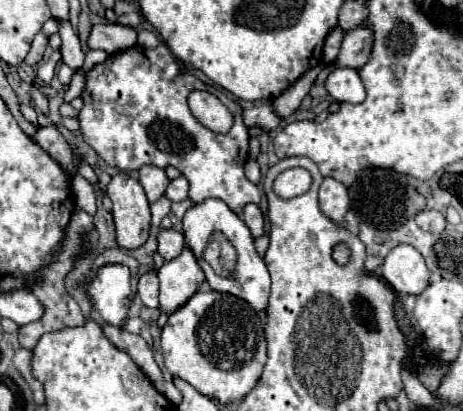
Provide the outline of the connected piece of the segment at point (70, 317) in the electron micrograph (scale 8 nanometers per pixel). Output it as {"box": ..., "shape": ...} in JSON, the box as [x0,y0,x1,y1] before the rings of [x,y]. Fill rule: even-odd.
{"box":[19,206,93,350],"shape":[[[75,206],[75,212],[73,212],[73,216],[71,216],[71,222],[69,222],[69,226],[67,226],[67,230],[65,230],[65,238],[63,238],[63,242],[61,242],[61,250],[51,258],[51,262],[49,262],[47,266],[43,266],[41,270],[37,270],[37,272],[29,278],[29,284],[31,284],[29,288],[31,288],[31,292],[37,296],[37,300],[45,306],[45,314],[43,314],[41,320],[19,328],[19,340],[21,340],[21,346],[23,346],[23,348],[33,350],[33,348],[37,346],[39,338],[41,338],[43,334],[47,334],[47,332],[57,332],[57,330],[63,330],[63,328],[77,328],[77,326],[83,326],[83,324],[85,324],[85,318],[83,318],[79,306],[77,306],[77,302],[75,302],[75,300],[67,294],[67,290],[63,288],[63,278],[65,278],[67,272],[71,270],[73,258],[83,252],[83,248],[81,248],[81,234],[87,232],[87,230],[91,230],[91,228],[93,228],[93,216],[89,216],[85,210],[81,210],[81,208]]]}

